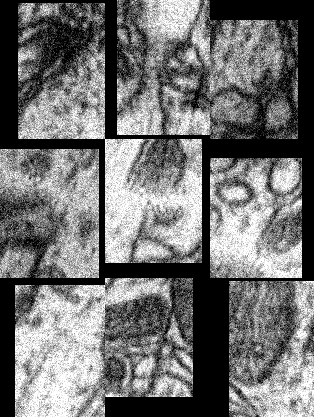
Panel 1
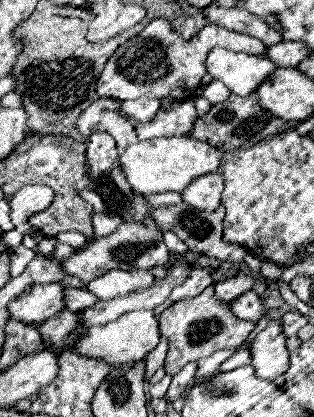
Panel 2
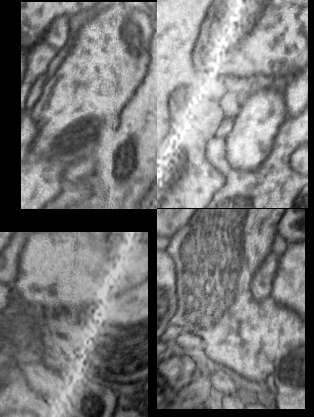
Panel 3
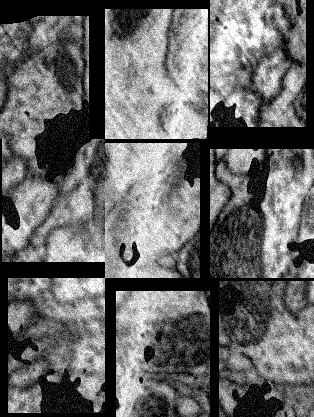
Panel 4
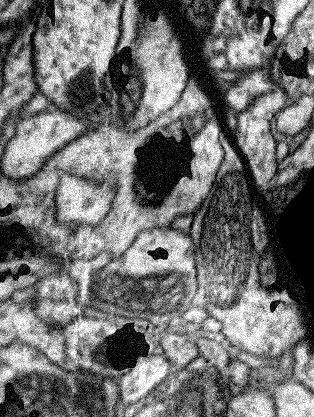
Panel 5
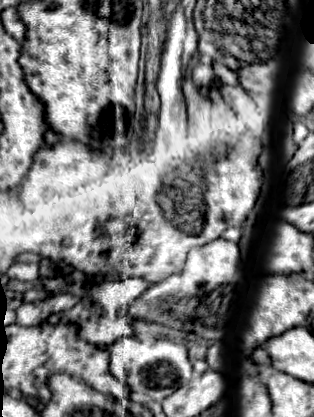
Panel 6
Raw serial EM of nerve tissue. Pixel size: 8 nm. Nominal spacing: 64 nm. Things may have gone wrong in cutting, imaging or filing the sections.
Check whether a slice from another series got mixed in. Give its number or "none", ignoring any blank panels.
2

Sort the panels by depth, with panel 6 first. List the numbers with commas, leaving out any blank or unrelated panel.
6, 5, 4, 3, 1

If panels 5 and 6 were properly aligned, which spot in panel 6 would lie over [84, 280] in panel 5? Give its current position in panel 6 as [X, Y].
[127, 298]

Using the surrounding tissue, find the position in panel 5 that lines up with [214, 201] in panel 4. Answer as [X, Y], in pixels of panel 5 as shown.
[213, 160]

